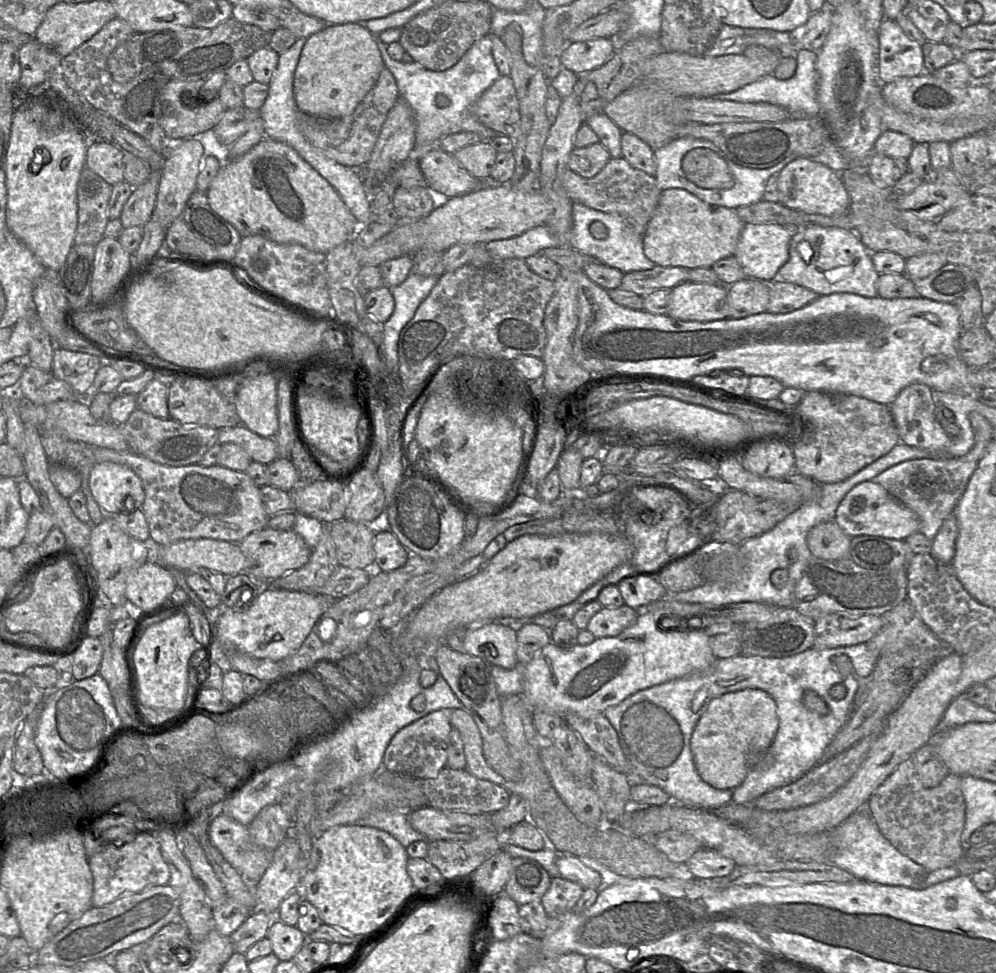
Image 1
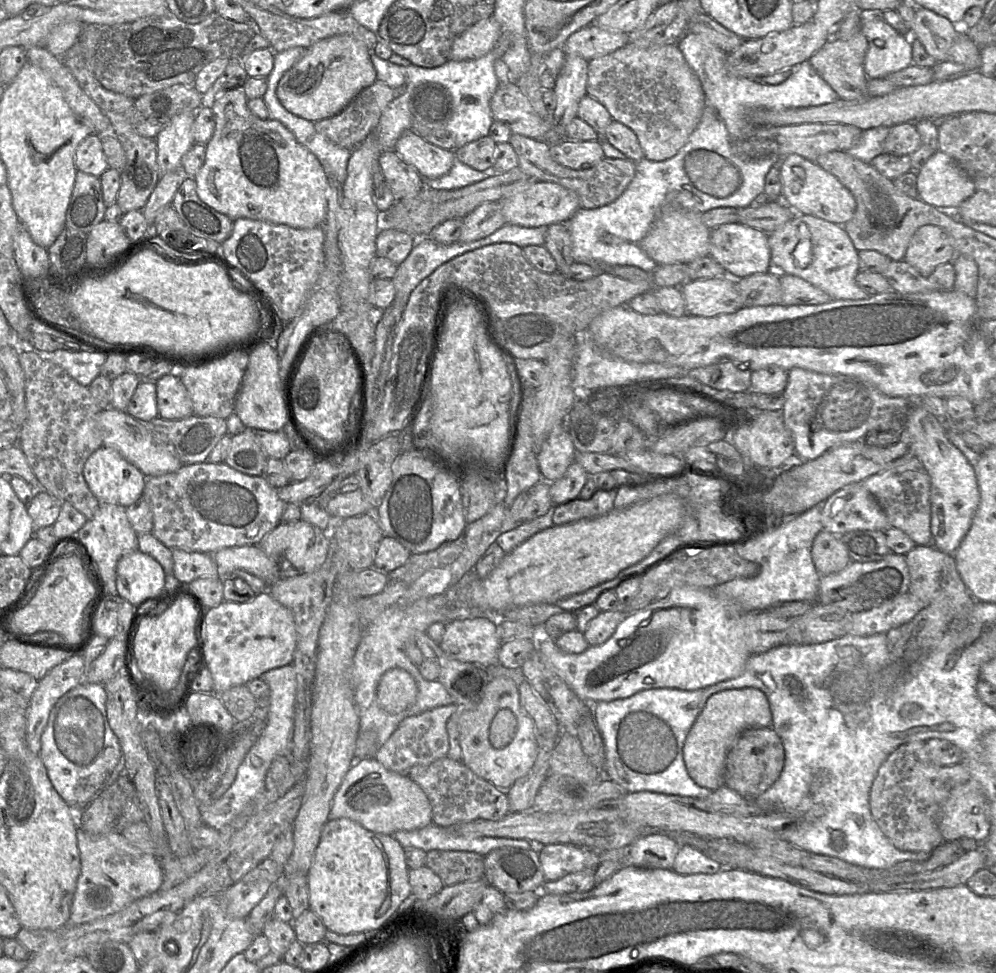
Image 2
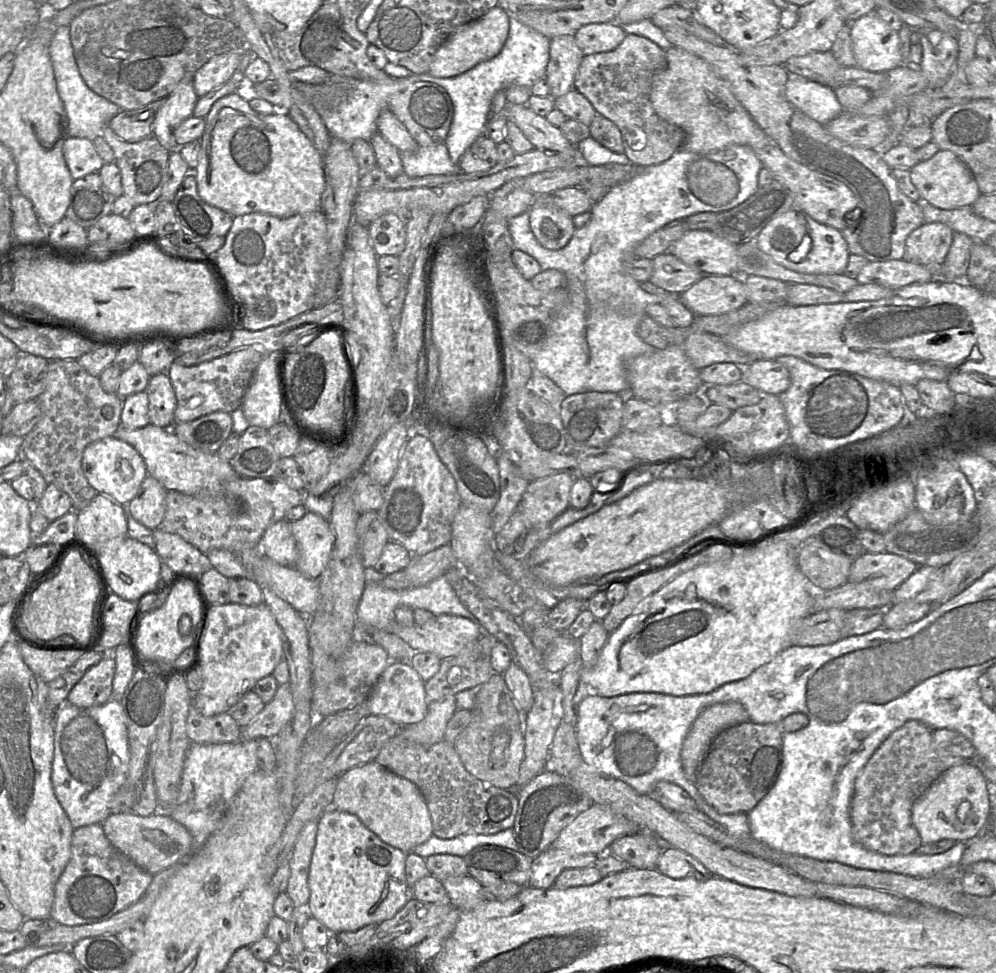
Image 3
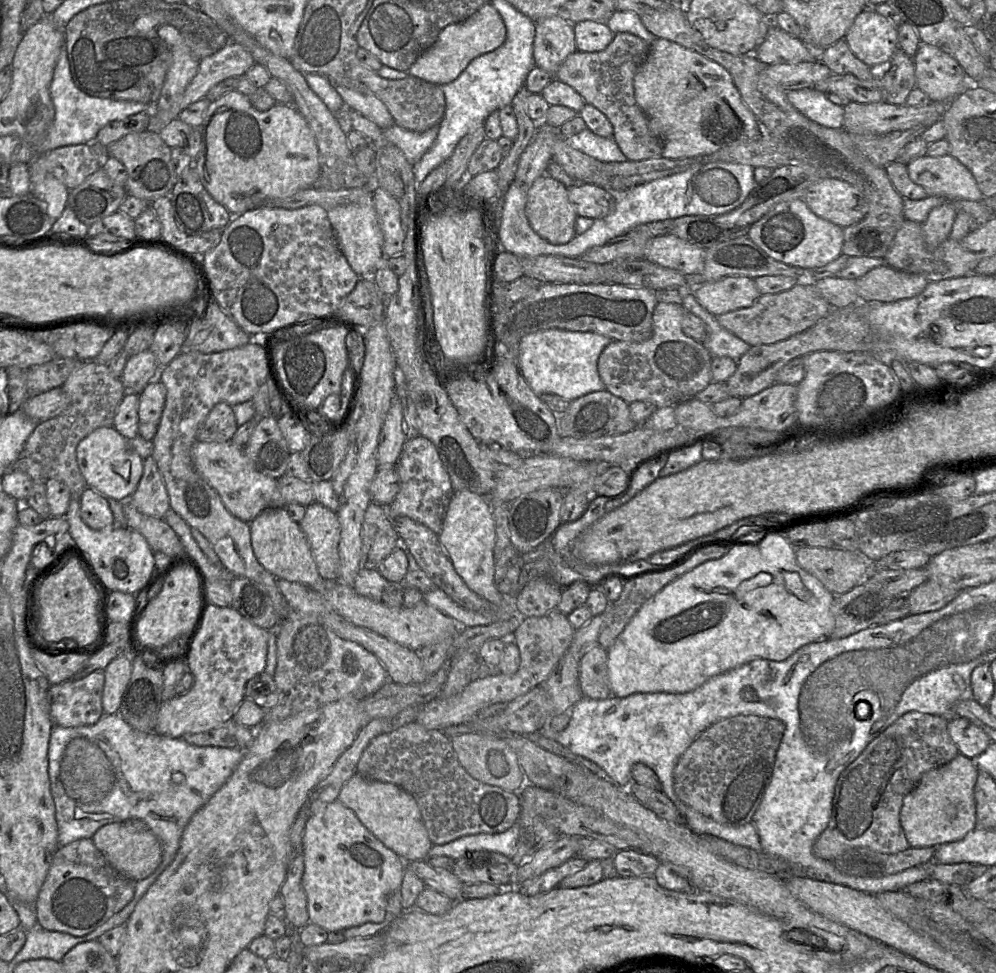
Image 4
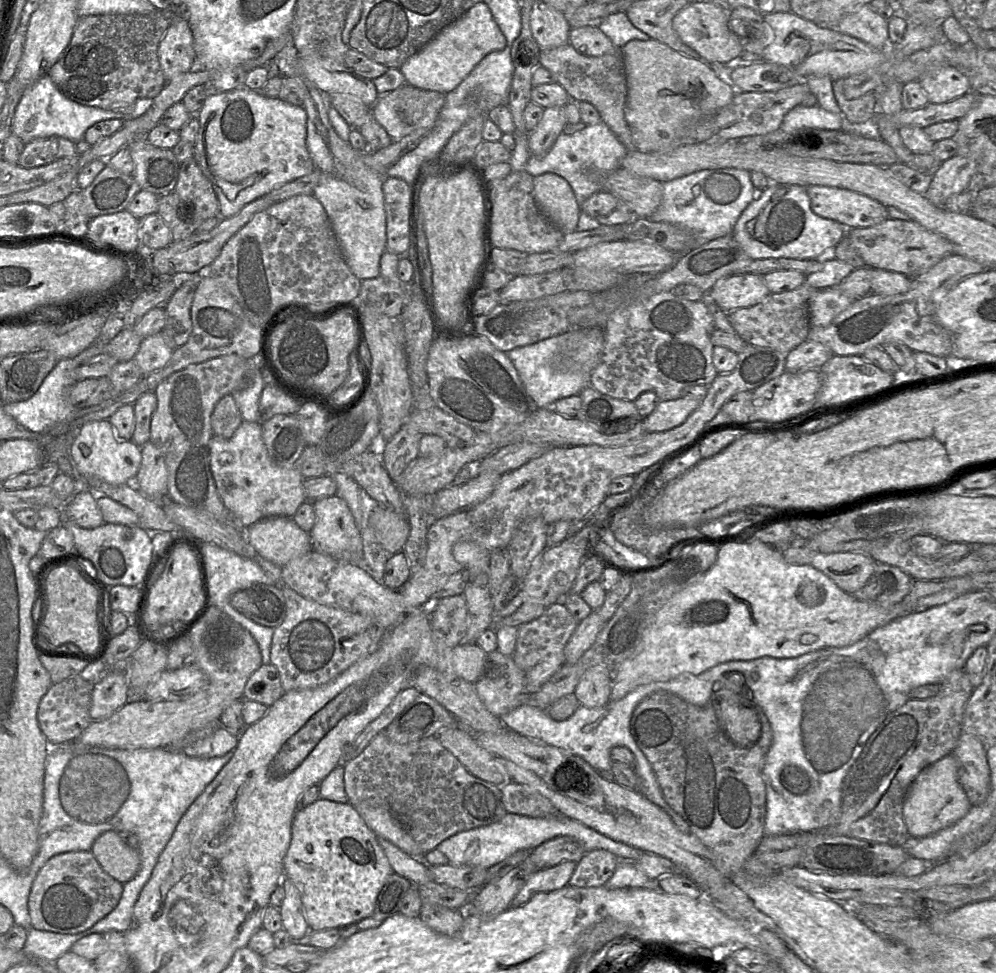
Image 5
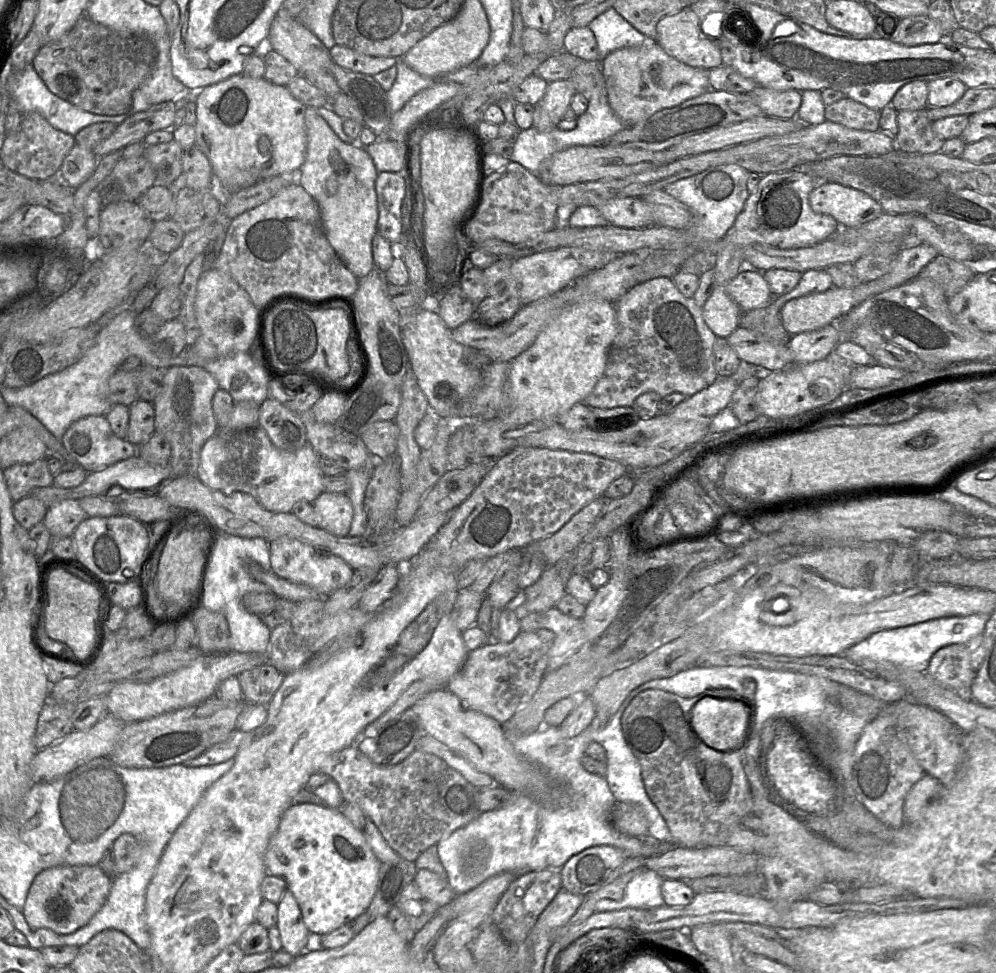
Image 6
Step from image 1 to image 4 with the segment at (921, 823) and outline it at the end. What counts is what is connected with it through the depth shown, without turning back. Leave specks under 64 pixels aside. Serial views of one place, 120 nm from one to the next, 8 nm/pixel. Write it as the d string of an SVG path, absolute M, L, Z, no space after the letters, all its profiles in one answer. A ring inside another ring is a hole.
M911 711L866 746L836 783L830 821L817 838L818 857L831 860L853 847L868 847L890 854L910 847L900 821L903 801L924 773L950 762L959 754L948 732L948 724L944 717Z

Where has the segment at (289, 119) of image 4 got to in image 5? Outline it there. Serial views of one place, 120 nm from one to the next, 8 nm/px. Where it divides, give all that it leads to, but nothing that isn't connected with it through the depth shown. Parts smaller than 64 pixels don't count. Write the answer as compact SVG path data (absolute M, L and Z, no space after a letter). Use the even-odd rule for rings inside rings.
M246 87L216 93L206 99L197 113L200 128L193 157L210 181L219 201L220 218L230 218L247 204L267 195L274 188L311 174L314 164L306 145L307 114L303 107L268 98Z

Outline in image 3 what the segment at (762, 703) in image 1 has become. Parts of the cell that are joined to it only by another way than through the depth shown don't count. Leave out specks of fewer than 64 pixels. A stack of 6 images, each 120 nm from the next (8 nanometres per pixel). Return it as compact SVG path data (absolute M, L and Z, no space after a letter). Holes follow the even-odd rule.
M738 702L715 704L700 713L681 750L682 766L691 783L695 784L698 769L716 736L733 725L749 720L746 708Z

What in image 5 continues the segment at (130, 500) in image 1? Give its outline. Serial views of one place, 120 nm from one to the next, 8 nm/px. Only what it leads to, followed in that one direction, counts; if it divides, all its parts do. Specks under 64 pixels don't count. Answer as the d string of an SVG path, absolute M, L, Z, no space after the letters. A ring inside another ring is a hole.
M108 419L84 424L71 446L71 455L81 474L97 476L113 485L132 483L141 465L141 449L132 440L121 440Z

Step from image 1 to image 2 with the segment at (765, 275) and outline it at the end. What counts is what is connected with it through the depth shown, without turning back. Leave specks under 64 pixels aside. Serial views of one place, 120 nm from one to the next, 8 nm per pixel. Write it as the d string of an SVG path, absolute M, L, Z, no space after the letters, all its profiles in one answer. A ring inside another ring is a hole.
M740 223L722 224L711 229L709 256L734 279L765 273L769 270L774 271L771 269L768 234Z

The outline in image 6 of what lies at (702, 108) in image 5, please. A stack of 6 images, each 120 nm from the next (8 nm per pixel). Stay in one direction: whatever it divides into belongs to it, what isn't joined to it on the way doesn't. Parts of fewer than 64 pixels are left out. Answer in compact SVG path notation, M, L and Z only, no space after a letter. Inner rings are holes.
M647 39L641 46L611 52L601 61L601 69L609 105L624 125L637 123L661 109L677 106L711 90L710 70L686 65Z

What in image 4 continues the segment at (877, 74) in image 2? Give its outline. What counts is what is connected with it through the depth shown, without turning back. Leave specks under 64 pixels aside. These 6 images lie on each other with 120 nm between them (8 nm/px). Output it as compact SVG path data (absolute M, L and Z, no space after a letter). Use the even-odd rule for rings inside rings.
M870 8L857 15L844 39L854 56L869 67L887 64L898 49L897 27Z

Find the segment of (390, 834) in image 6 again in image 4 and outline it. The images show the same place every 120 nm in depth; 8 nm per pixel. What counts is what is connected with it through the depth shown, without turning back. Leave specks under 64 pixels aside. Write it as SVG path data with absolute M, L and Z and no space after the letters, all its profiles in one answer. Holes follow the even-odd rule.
M416 721L374 738L362 753L356 773L366 780L391 783L408 792L417 802L432 844L447 844L471 834L502 833L519 819L520 797L516 791L487 785L471 777L462 767L450 737L442 731L426 729Z

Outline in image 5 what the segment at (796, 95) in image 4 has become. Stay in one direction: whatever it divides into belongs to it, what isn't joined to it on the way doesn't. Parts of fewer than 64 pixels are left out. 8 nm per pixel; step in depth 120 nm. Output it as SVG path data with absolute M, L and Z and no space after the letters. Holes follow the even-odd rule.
M798 105L792 108L784 117L780 129L792 133L805 129L841 131L844 117L841 113L832 113L818 105Z

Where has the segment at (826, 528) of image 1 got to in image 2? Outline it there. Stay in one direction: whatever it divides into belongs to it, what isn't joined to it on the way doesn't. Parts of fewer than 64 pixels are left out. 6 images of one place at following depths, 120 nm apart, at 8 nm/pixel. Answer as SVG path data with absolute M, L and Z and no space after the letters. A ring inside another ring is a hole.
M825 530L815 537L811 553L813 563L821 576L838 573L852 562L839 536Z

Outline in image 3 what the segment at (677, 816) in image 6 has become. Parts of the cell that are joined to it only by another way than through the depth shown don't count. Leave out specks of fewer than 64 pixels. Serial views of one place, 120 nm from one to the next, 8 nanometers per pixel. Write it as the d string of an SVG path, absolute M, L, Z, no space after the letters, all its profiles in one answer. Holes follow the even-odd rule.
M795 713L777 723L746 721L733 725L716 736L700 765L695 785L716 811L722 814L748 813L775 784L783 764L783 735L798 731L809 722L805 714Z

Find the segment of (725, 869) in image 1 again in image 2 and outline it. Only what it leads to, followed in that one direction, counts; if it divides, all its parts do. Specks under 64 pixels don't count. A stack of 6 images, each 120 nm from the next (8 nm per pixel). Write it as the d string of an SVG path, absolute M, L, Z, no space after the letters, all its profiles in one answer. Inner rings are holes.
M681 845L672 870L678 874L715 874L723 867L703 852L689 845Z

